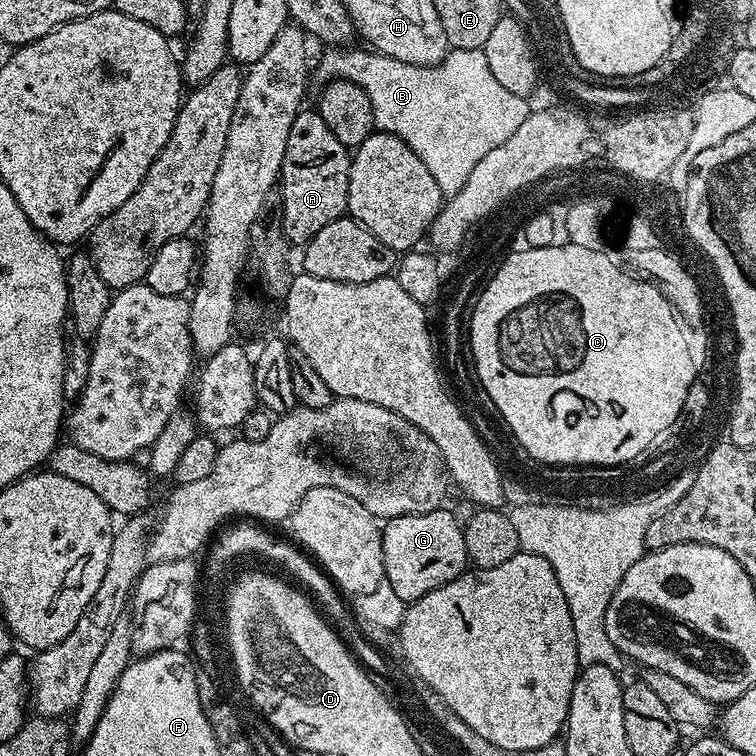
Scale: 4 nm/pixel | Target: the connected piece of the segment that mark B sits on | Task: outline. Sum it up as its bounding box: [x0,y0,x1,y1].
[320,46,530,198]

